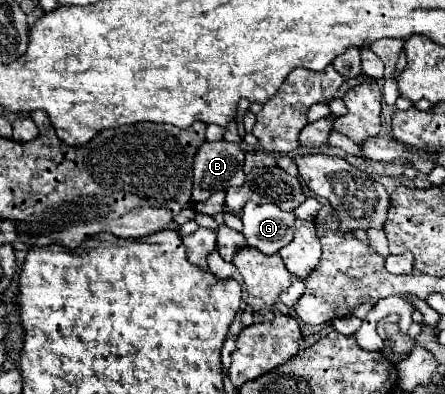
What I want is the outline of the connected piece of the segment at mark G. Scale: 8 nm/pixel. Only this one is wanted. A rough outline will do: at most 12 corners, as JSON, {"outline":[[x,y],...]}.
{"outline":[[247,201],[247,243],[267,255],[293,239],[293,211]]}

